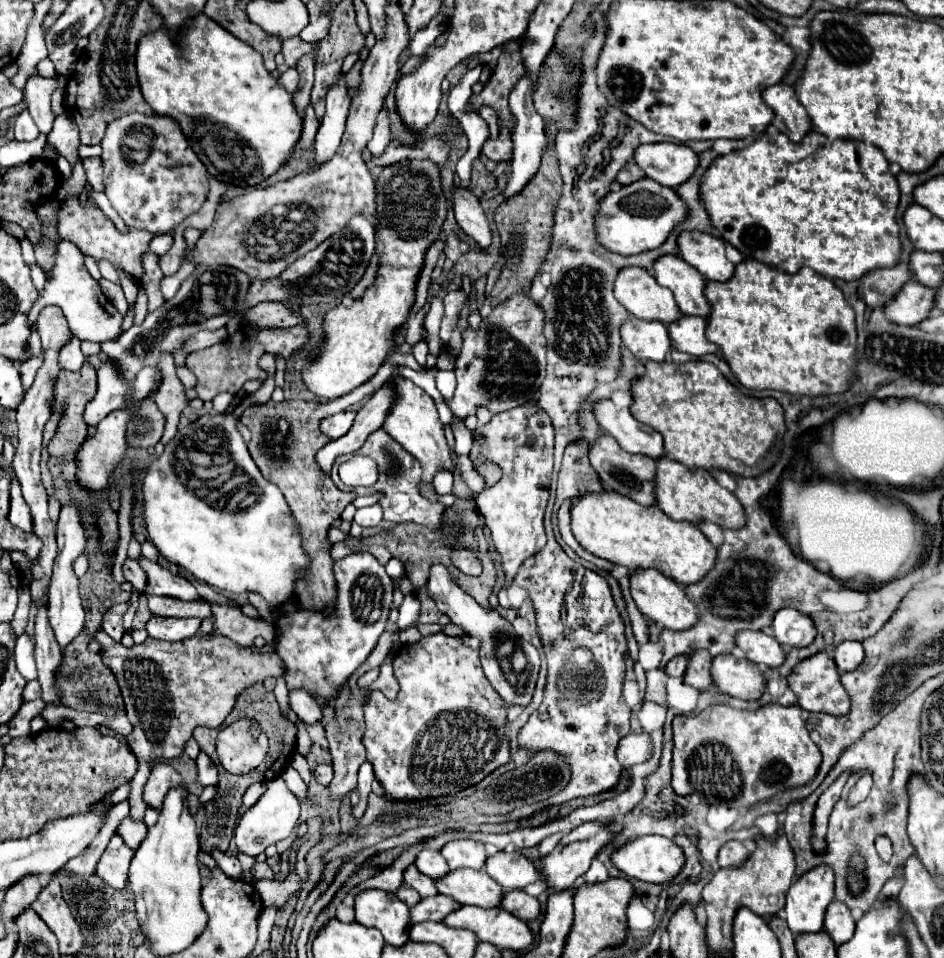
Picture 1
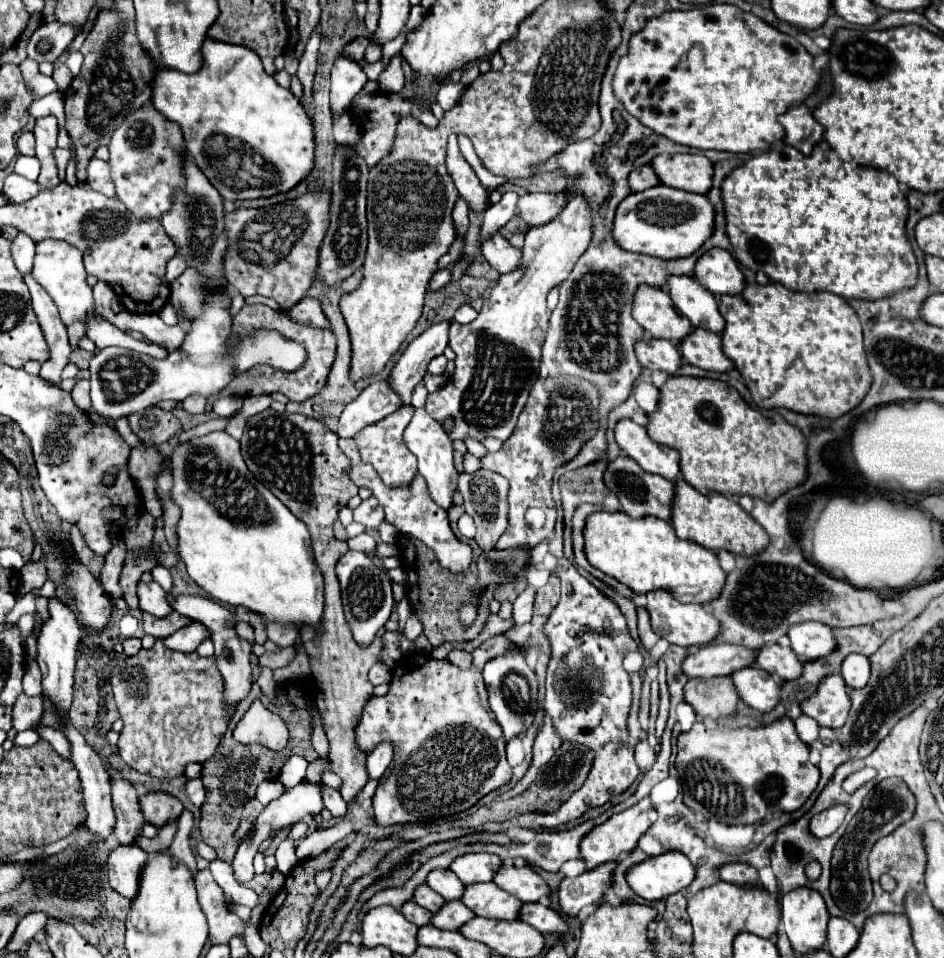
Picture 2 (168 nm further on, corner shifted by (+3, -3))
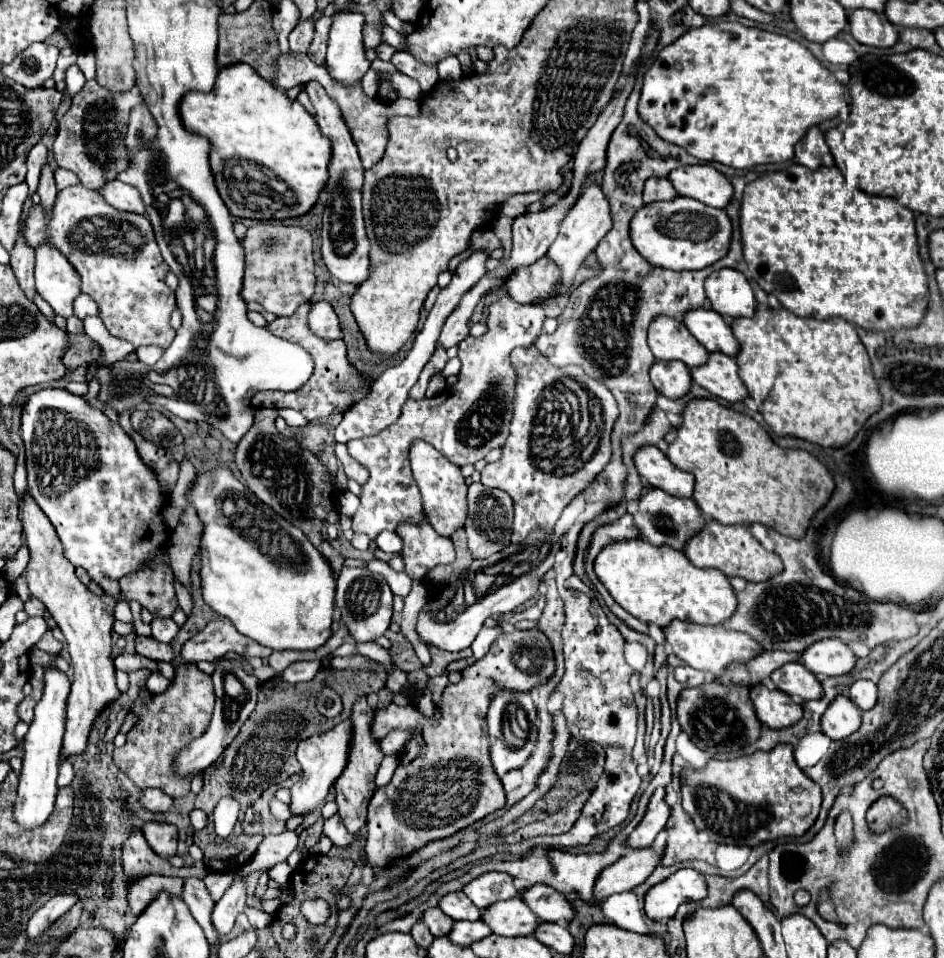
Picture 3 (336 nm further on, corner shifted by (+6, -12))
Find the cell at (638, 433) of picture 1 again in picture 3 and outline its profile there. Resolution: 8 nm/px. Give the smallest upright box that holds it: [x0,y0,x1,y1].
[636,446,694,498]

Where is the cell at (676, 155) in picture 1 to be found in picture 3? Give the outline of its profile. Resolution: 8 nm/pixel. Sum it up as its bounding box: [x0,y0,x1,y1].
[668,164,734,208]

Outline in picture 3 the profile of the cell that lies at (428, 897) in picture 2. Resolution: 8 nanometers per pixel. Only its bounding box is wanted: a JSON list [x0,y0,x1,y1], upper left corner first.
[424,908,454,938]

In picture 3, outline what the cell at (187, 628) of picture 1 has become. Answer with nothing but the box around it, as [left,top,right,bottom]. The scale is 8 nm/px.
[182,620,272,664]

